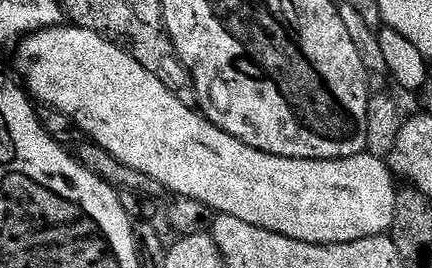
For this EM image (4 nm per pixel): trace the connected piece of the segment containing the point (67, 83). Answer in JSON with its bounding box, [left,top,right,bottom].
[18,23,397,245]

